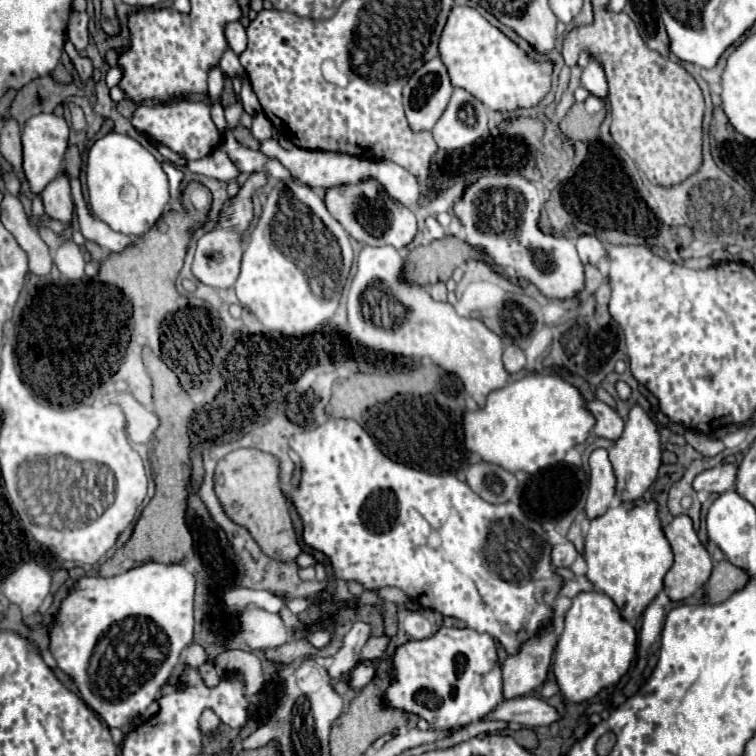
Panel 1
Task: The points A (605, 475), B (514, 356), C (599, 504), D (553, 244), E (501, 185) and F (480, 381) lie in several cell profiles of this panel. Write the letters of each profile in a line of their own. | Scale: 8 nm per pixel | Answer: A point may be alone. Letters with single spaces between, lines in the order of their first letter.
A C
B
D E
F

